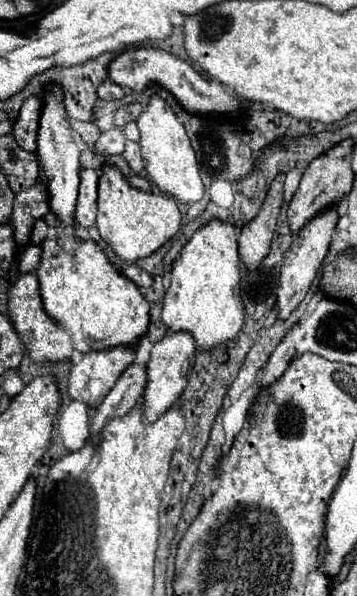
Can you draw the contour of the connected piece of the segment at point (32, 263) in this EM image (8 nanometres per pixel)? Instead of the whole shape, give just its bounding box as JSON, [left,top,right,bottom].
[18,245,42,273]

